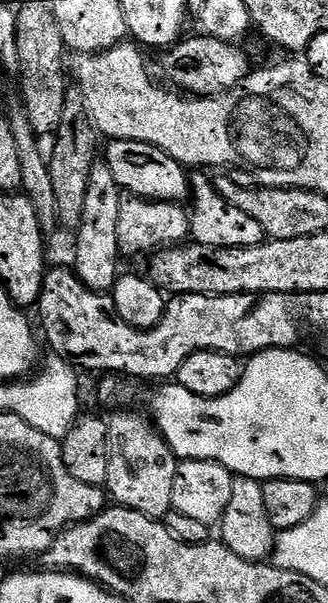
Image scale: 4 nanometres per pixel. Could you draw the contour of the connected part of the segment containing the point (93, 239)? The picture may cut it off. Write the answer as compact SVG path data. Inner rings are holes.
M104 160L94 163L92 176L88 176L88 193L84 199L84 216L80 220L74 242L74 263L72 269L88 288L99 292L113 291L120 273L118 258L122 254L120 236L116 227L120 224L120 204L124 191L116 184L112 168Z

